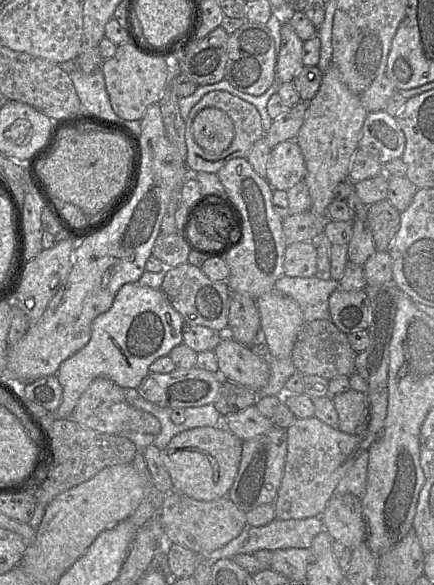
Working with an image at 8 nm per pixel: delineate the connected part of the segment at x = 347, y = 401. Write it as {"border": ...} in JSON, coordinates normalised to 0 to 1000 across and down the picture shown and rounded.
{"border":[[[804,667],[765,679],[779,708],[781,735],[804,744],[836,740],[853,718],[853,691],[843,672]]]}

